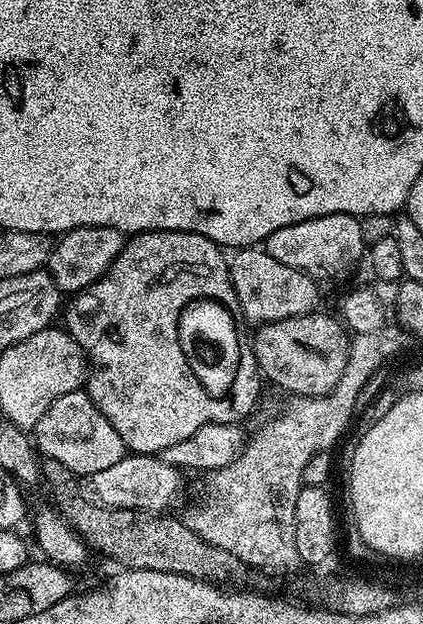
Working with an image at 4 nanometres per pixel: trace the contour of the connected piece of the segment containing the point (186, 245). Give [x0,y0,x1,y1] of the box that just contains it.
[64,231,260,455]

